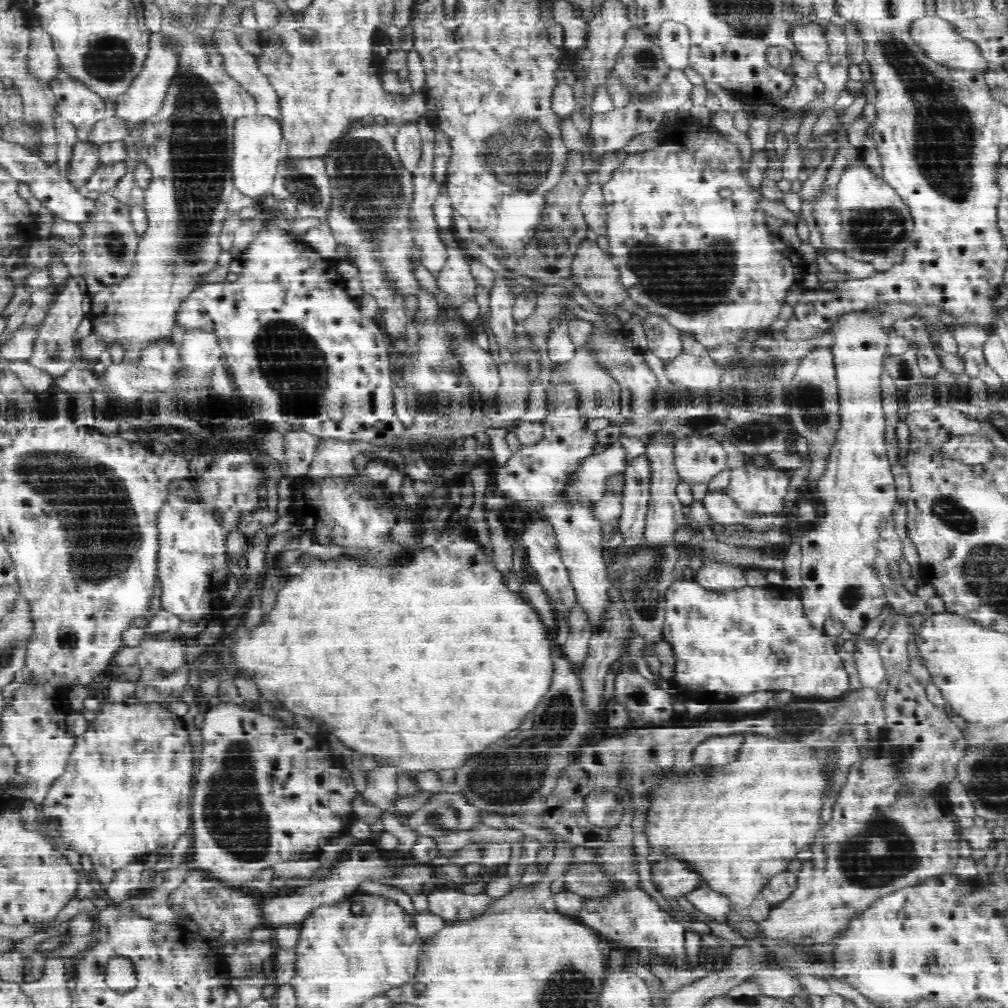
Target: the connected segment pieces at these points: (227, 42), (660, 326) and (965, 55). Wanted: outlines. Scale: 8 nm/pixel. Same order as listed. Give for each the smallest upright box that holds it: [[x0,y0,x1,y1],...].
[[214,31,283,124],[644,314,684,364],[910,14,992,71]]

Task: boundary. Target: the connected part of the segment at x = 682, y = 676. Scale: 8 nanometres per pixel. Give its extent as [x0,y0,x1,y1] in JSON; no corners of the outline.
[662,577,849,704]

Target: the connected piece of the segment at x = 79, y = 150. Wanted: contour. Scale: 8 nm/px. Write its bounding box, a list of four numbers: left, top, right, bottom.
[65,143,102,192]

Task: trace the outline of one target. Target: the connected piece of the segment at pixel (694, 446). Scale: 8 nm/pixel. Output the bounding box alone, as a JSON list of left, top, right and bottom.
[673,433,729,485]

